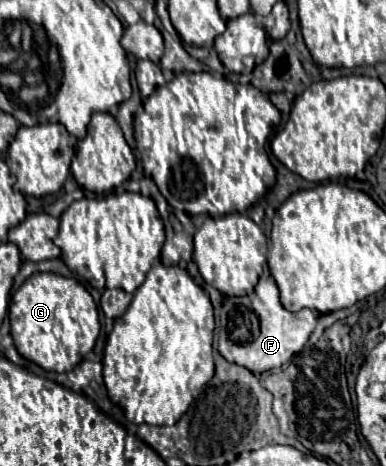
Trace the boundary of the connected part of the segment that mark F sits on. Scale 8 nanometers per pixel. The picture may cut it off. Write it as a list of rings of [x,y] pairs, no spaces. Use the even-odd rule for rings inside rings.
[[[260,276],[252,296],[252,310],[258,316],[258,328],[248,330],[248,328],[236,326],[230,330],[228,328],[220,330],[218,350],[228,362],[240,364],[254,374],[262,374],[266,370],[280,368],[282,364],[286,364],[296,352],[300,352],[306,346],[306,342],[316,326],[316,316],[310,308],[304,308],[300,312],[288,312],[282,306],[278,286],[272,276]],[[262,322],[266,322],[266,324],[262,324]]]

